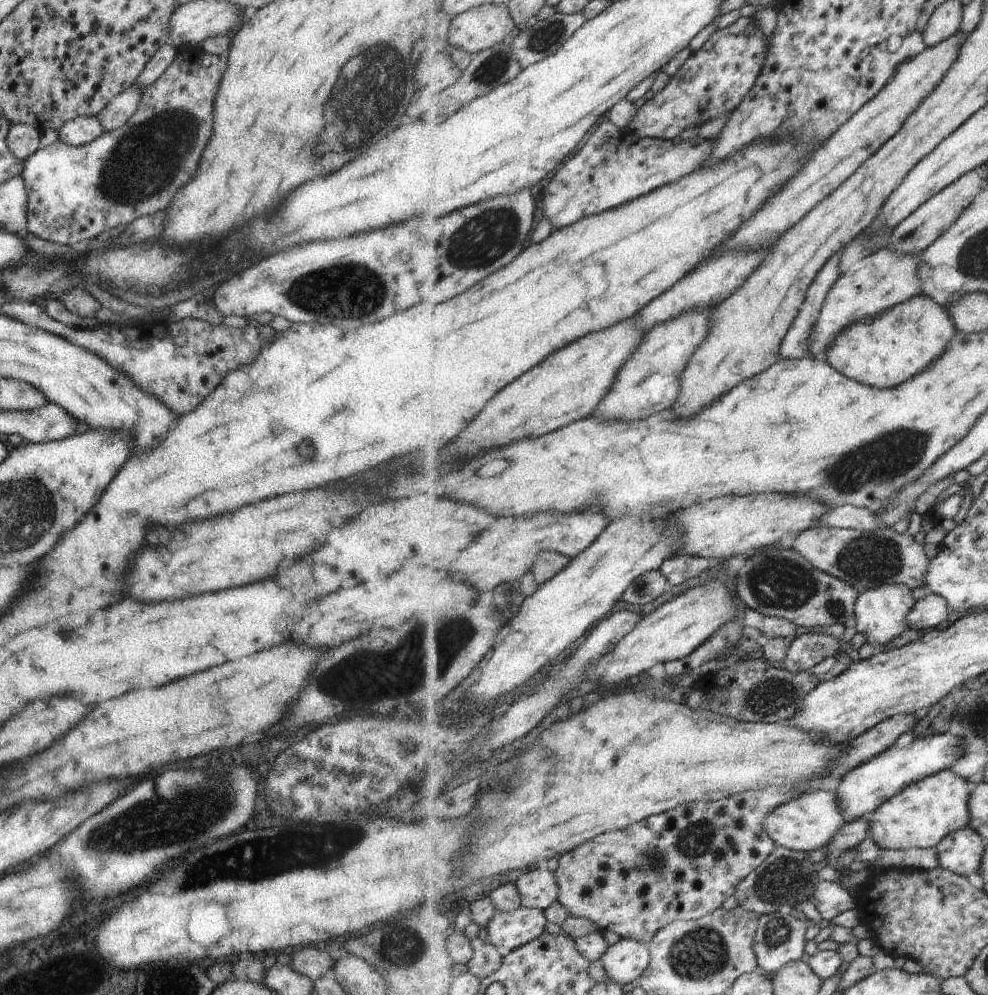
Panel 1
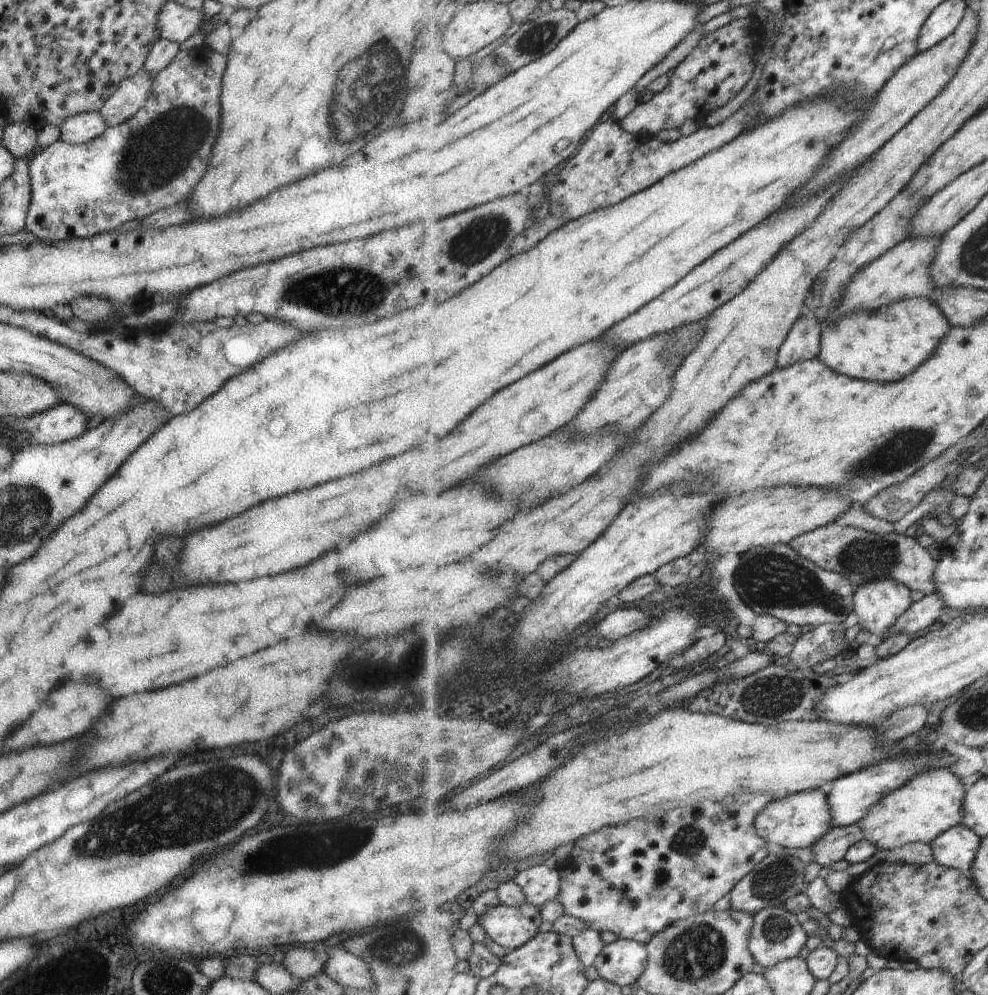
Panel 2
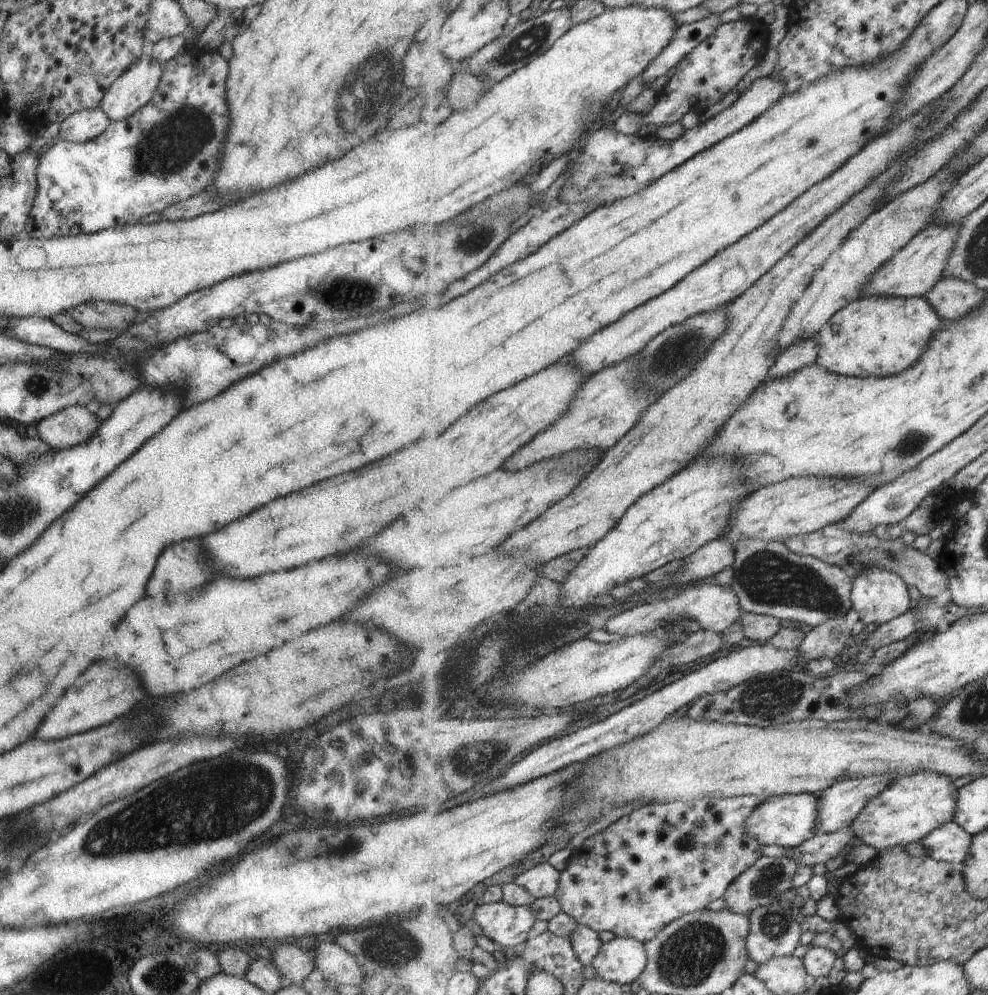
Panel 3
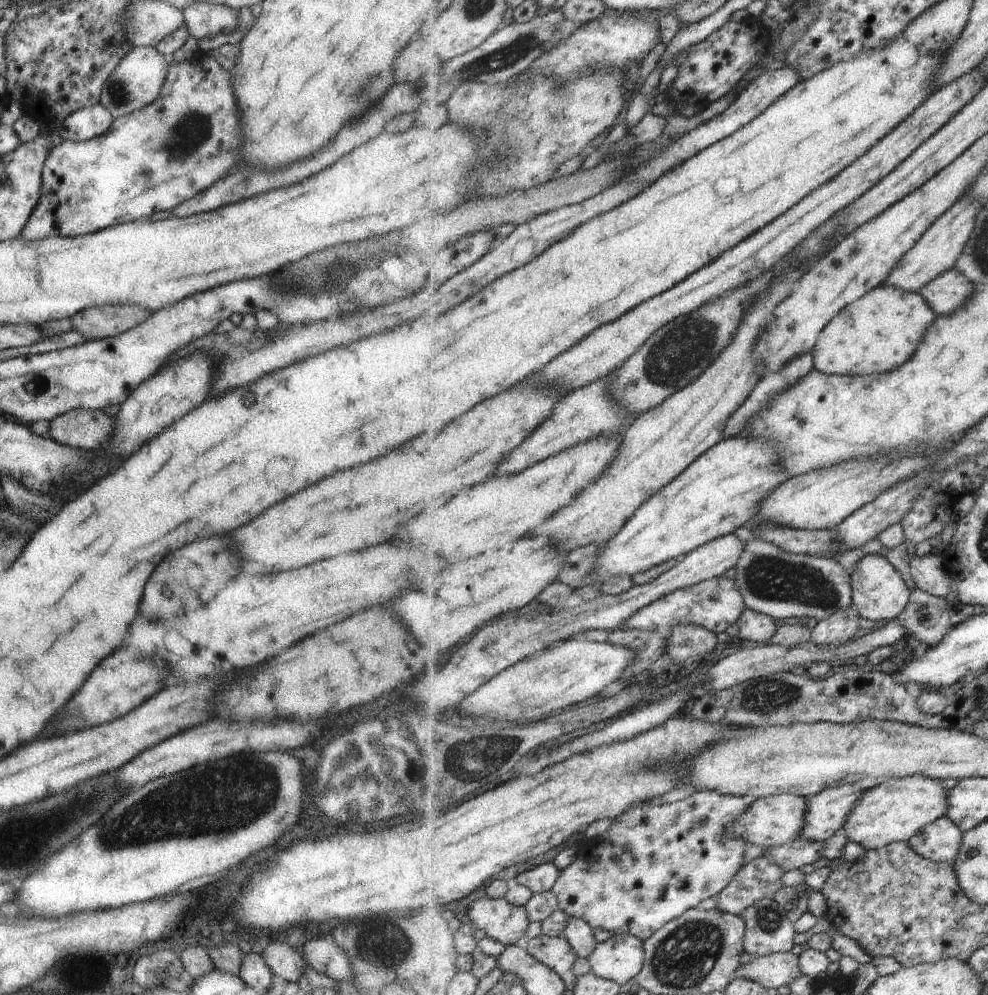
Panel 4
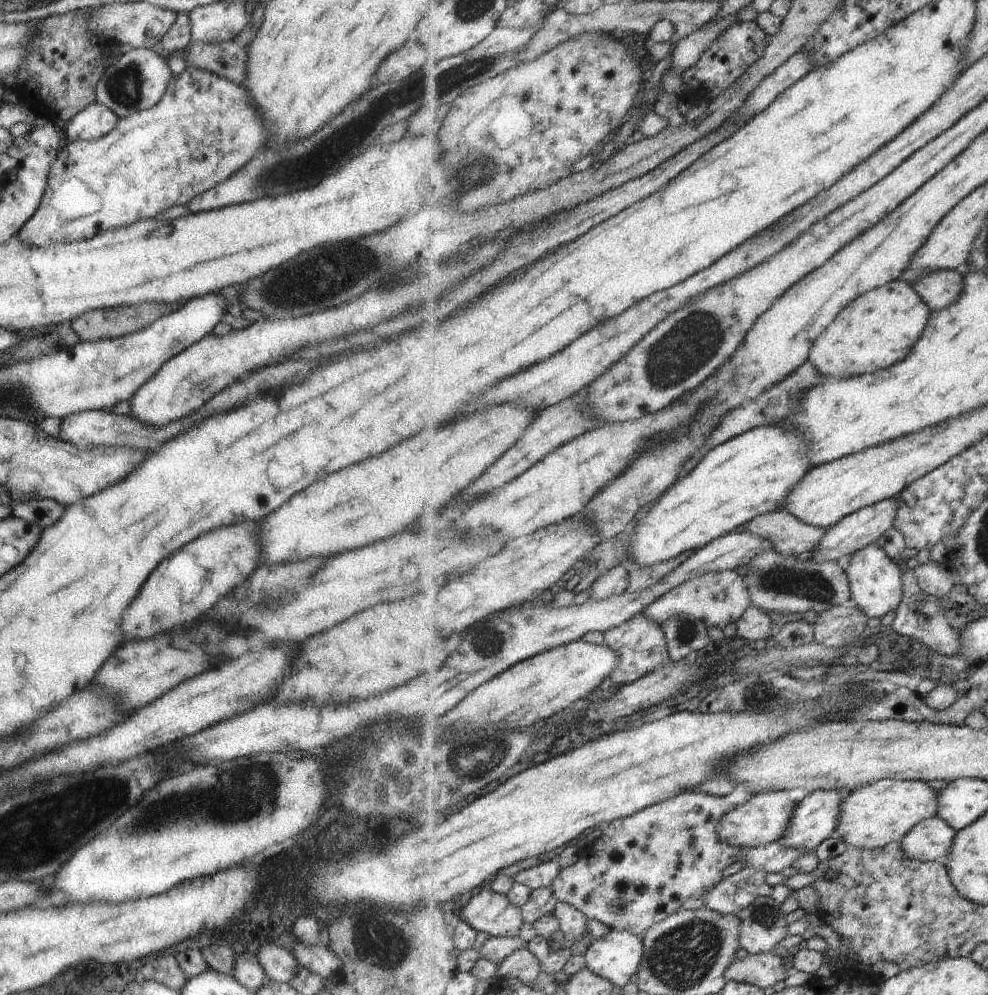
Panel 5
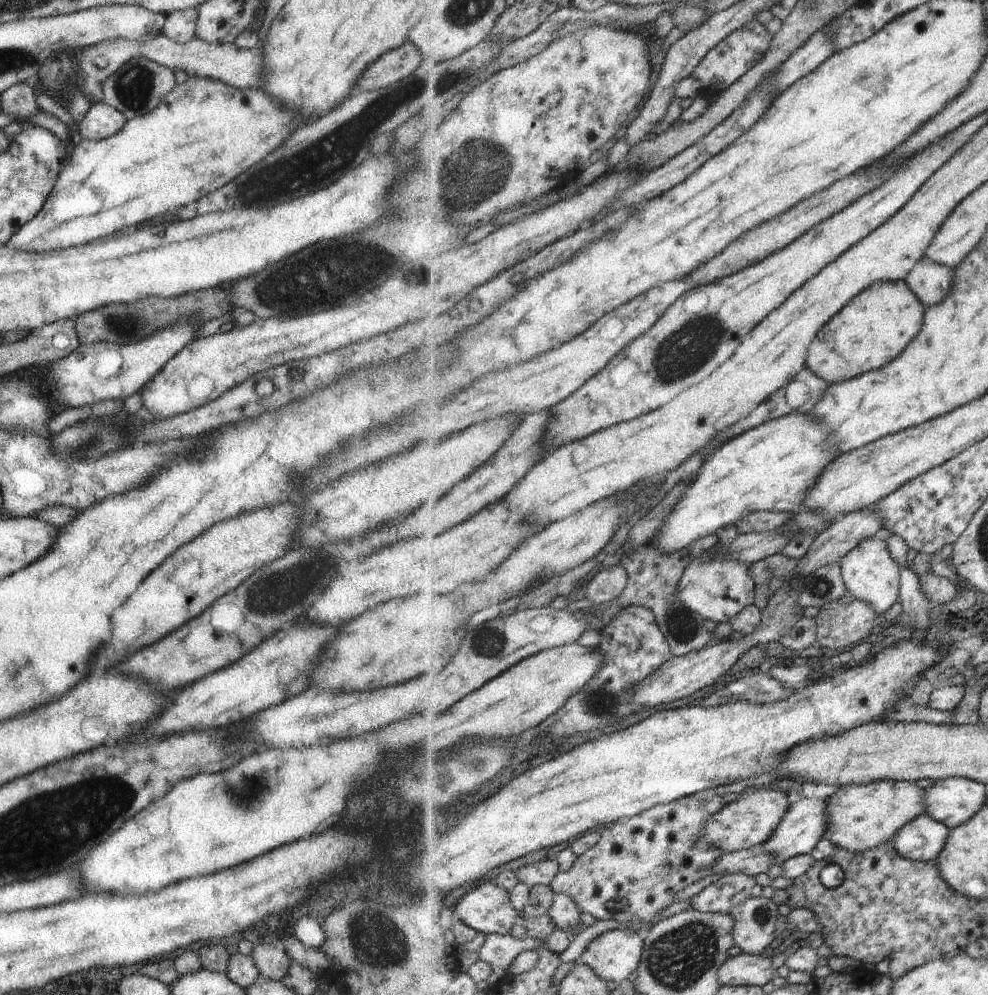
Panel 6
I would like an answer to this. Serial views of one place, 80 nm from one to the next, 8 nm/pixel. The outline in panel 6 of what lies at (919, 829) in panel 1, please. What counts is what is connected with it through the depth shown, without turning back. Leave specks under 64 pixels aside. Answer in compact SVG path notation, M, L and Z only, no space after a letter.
M883 780L838 788L829 802L829 828L825 838L851 852L877 848L893 840L899 830L925 815L925 790L909 781Z

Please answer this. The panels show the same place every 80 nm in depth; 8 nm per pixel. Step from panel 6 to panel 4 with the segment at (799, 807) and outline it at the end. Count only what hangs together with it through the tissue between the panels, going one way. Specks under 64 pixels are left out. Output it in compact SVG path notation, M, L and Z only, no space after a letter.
M873 782L839 784L809 799L808 826L801 838L814 842L826 842L845 828L865 792L872 789Z

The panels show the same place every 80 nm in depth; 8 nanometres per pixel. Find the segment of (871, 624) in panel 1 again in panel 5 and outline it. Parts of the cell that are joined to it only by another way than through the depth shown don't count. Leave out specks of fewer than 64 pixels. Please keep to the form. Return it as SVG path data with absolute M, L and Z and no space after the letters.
M873 543L858 550L851 558L846 572L851 584L852 598L857 607L867 614L867 618L881 618L887 616L887 612L898 612L905 596L903 574L884 548Z

